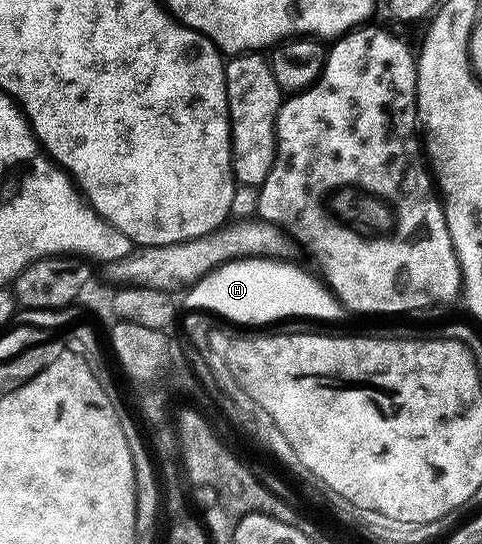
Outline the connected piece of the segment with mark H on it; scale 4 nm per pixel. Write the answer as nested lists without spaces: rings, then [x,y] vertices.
[[[257,256],[236,259],[214,268],[195,281],[183,299],[186,310],[215,313],[245,325],[271,323],[289,317],[317,319],[337,323],[348,318],[349,312],[336,296],[314,275],[305,273],[288,260]]]

